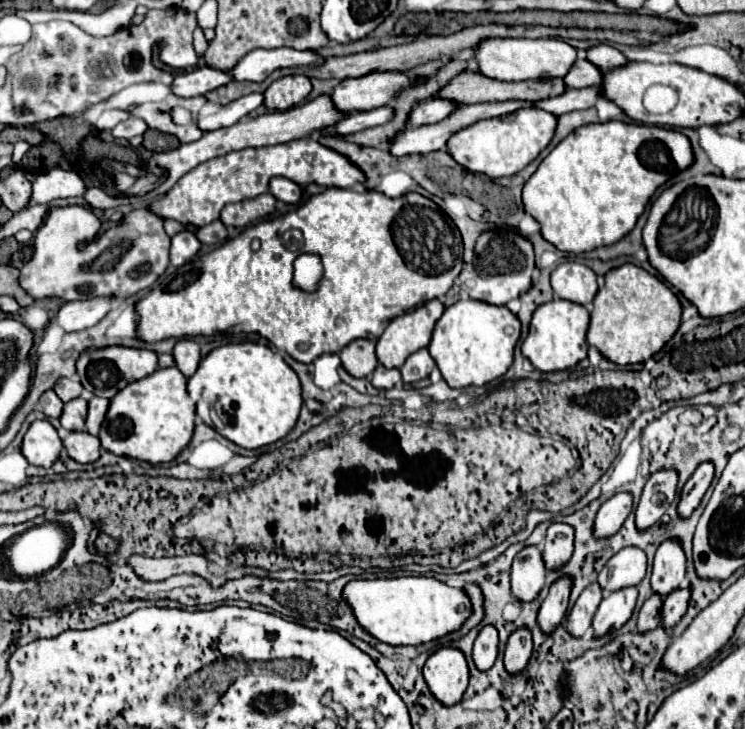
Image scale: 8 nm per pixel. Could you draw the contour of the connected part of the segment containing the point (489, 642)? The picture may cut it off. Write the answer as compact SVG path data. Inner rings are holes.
M485 625L473 645L473 661L477 665L477 669L485 671L489 667L493 667L495 659L497 659L497 647L499 647L499 635L497 629L493 625Z

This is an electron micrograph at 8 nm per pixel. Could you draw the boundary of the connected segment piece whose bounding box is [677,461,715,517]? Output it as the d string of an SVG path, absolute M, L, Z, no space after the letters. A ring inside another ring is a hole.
M703 461L697 471L689 477L689 481L685 483L683 491L681 491L681 501L679 501L679 515L681 517L689 517L693 513L693 509L701 503L705 491L709 489L711 481L713 481L713 463L711 461Z

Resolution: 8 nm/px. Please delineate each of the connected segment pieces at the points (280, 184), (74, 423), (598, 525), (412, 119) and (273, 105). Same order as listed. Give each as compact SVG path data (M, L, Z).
M273 177L269 181L269 193L283 203L299 203L299 199L303 195L301 187L285 177Z
M77 397L77 399L65 403L59 419L67 431L83 431L85 417L87 417L87 401L83 397Z
M617 493L611 499L607 499L595 519L595 535L597 537L609 537L617 533L617 529L623 525L627 515L633 509L633 495L631 493Z
M427 99L427 101L417 103L411 109L411 113L407 117L407 123L409 125L437 123L437 121L445 119L447 115L451 115L455 109L457 109L457 105L451 103L451 101L445 101L445 99Z
M287 75L269 85L263 93L263 105L269 111L285 111L295 105L301 105L311 93L311 81L305 75Z

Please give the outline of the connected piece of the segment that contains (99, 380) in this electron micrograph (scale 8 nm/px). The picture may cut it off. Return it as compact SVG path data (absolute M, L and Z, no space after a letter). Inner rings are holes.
M111 345L101 349L85 349L81 357L77 359L77 375L81 379L83 389L97 397L113 399L117 391L127 387L129 383L143 379L151 375L157 369L157 353L149 349L137 349L137 347L123 347L123 345Z

